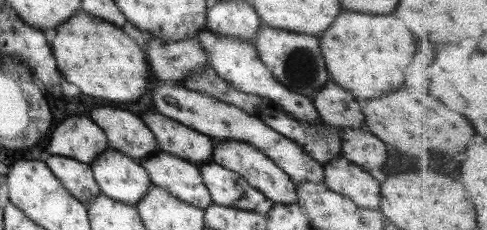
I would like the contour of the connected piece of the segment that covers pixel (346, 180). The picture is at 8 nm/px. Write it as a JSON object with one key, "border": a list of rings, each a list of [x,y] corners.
{"border":[[[341,155],[322,164],[322,168],[322,183],[329,191],[349,198],[357,207],[378,209],[380,182],[367,171]]]}

